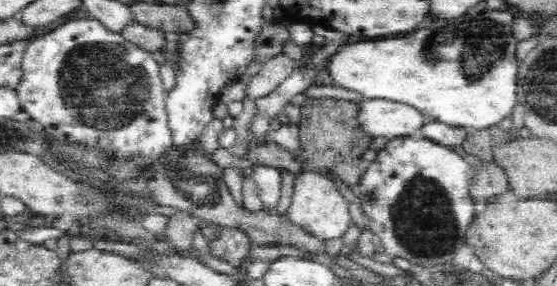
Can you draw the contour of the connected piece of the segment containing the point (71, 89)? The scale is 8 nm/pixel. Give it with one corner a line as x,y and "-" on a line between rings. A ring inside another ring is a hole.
85,18
85,20
66,20
51,32
37,36
25,50
23,54
23,80
16,89
19,101
23,106
24,112
29,114
31,123
42,128
46,134
61,141
69,141
69,143
85,142
92,148
103,148
108,154
114,154
120,158
129,158
129,156
137,156
142,164
147,162
155,162
165,150
169,150
173,143
173,137
169,125
169,114
166,104
168,94
163,87
163,79
161,79
161,67
153,57
153,53
147,52
138,45
133,44
121,35
119,32
111,31
111,28
105,27
103,23
97,19

